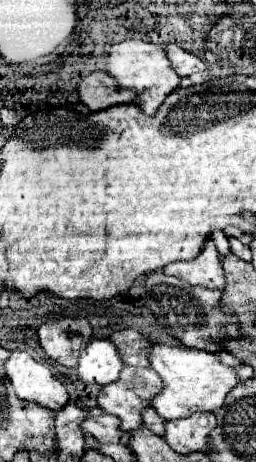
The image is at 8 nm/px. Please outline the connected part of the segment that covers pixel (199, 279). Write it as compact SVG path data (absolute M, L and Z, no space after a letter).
M208 239L206 247L198 255L198 259L172 263L164 269L164 273L174 275L182 281L188 281L190 285L200 285L200 287L204 285L204 287L210 287L210 289L224 289L226 287L220 253L214 247L212 239Z

